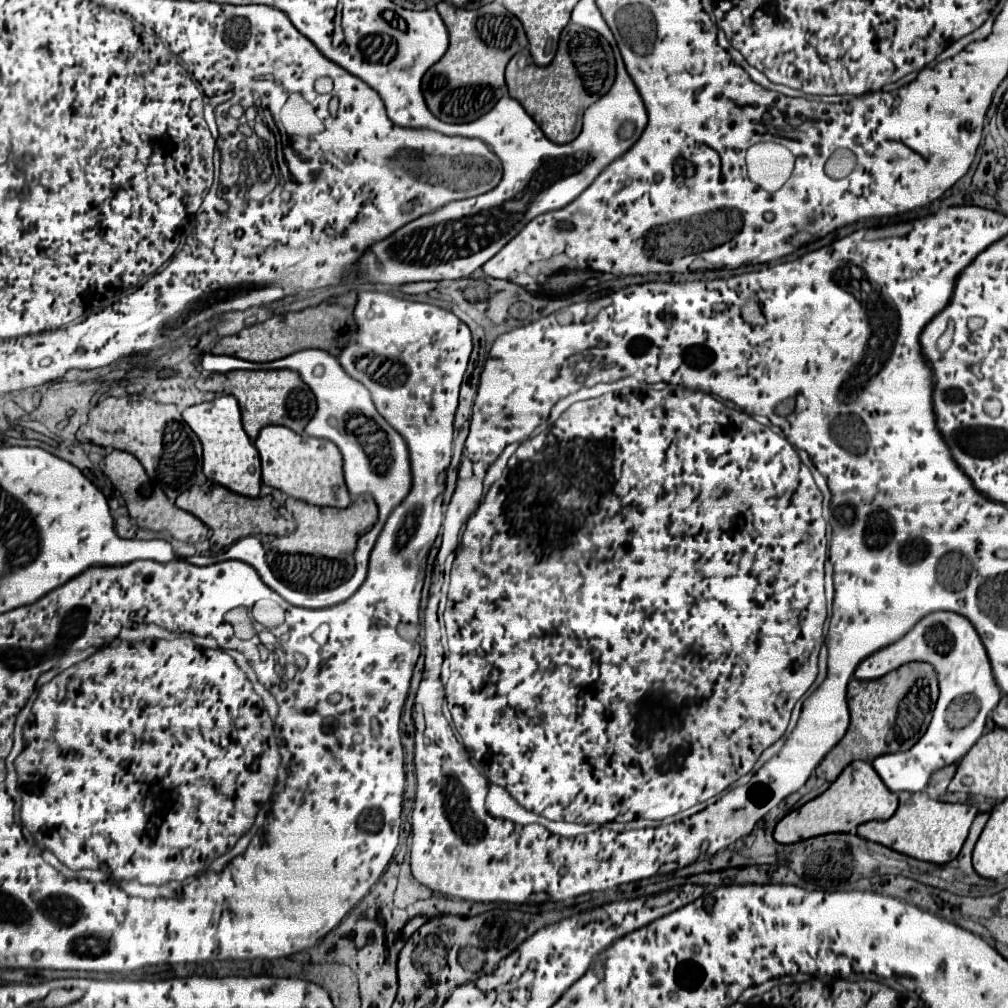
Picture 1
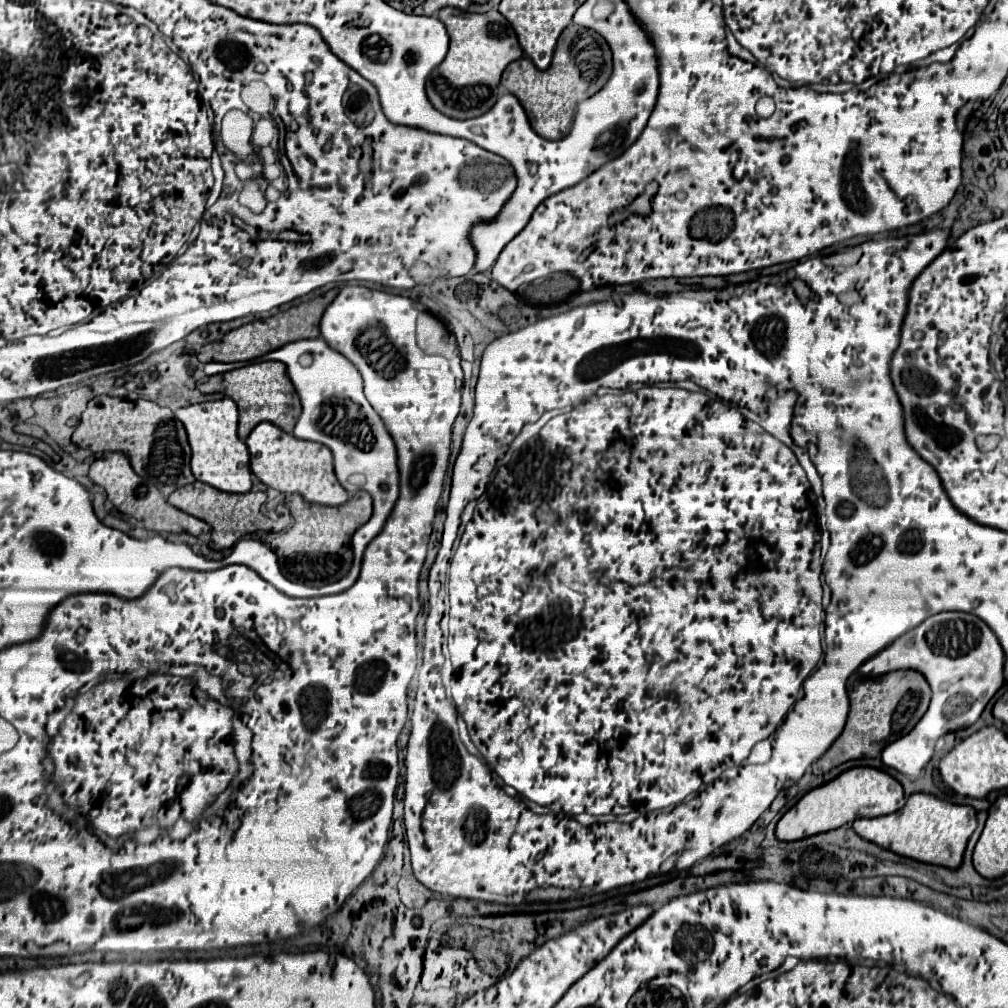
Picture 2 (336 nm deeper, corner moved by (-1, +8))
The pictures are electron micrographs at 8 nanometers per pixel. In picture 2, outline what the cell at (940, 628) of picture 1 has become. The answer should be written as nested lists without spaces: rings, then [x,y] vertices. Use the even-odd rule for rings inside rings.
[[[940,612],[866,660],[858,672],[864,676],[880,676],[898,668],[922,672],[932,688],[932,702],[926,716],[908,736],[902,736],[884,748],[882,762],[888,768],[896,768],[900,774],[918,776],[928,758],[932,758],[936,740],[948,732],[972,726],[990,698],[1000,690],[1004,684],[1004,652],[994,632],[978,616],[966,612]]]

